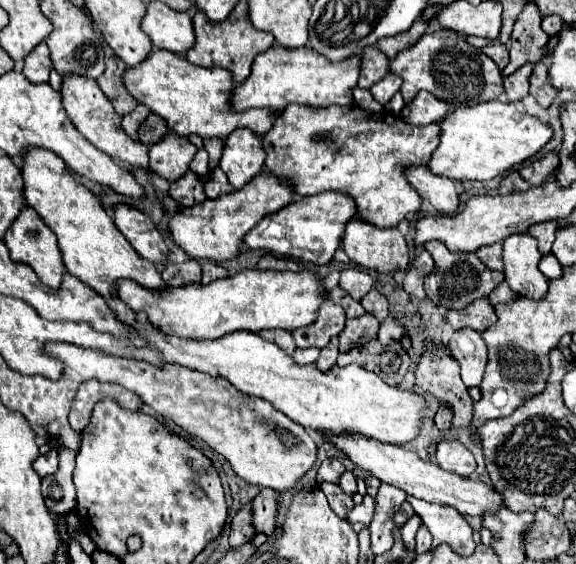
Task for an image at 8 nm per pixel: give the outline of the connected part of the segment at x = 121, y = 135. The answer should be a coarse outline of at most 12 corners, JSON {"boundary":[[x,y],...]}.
{"boundary":[[91,78],[63,80],[71,124],[113,160],[149,170]]}

